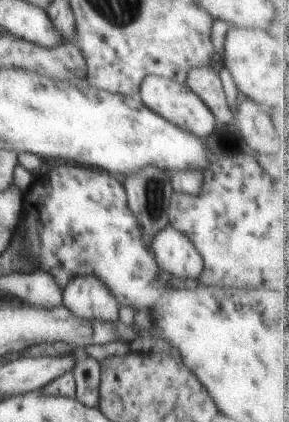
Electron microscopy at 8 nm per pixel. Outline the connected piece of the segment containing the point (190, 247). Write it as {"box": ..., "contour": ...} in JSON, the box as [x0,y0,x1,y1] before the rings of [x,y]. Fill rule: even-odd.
{"box":[148,225,205,280],"contour":[[[169,225],[148,242],[159,270],[177,278],[200,280],[205,270],[202,252],[183,233]]]}

